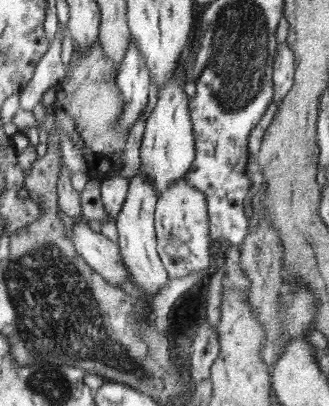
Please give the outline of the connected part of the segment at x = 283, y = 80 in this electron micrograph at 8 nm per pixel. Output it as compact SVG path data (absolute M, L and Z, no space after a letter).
M288 41L277 43L277 53L275 61L273 62L273 74L272 74L272 102L282 102L284 96L288 94L288 91L292 88L293 78L295 74L296 57L294 57L294 51L290 47Z

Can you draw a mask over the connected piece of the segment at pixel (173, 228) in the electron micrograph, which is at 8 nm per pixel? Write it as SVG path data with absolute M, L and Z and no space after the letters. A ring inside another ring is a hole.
M185 176L176 180L176 184L168 184L168 188L157 195L155 229L157 251L170 279L182 279L183 276L200 270L211 274L215 270L209 251L212 240L206 196L200 190L188 186Z

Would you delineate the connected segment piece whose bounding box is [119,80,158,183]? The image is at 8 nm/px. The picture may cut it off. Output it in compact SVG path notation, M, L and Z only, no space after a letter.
M150 80L149 83L150 96L148 96L147 106L142 110L142 114L140 114L140 118L136 120L136 124L132 126L132 130L129 131L127 143L121 154L124 167L119 174L122 178L125 178L128 183L130 179L138 173L138 168L141 166L139 154L140 146L142 146L142 138L144 137L146 120L150 116L158 100L158 86L156 86L152 80Z

